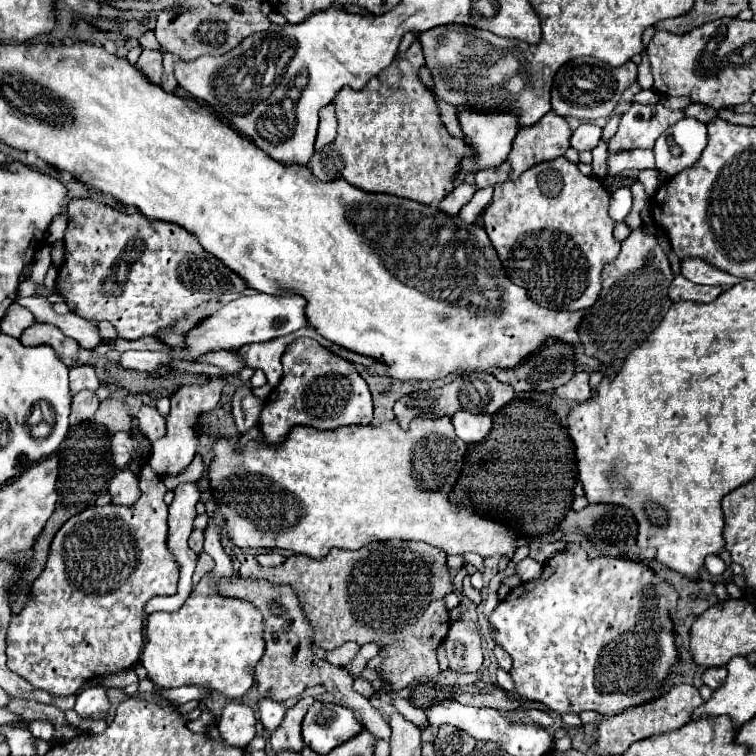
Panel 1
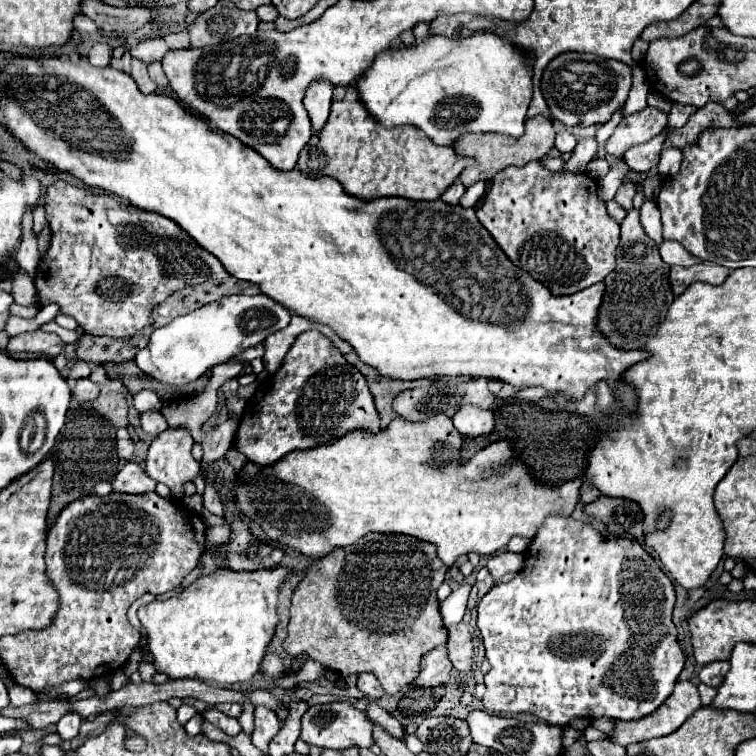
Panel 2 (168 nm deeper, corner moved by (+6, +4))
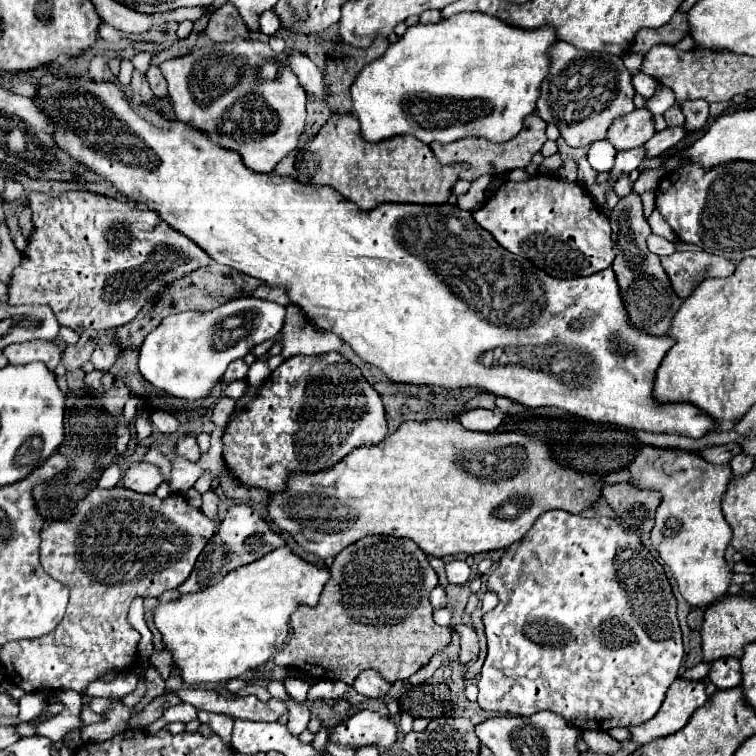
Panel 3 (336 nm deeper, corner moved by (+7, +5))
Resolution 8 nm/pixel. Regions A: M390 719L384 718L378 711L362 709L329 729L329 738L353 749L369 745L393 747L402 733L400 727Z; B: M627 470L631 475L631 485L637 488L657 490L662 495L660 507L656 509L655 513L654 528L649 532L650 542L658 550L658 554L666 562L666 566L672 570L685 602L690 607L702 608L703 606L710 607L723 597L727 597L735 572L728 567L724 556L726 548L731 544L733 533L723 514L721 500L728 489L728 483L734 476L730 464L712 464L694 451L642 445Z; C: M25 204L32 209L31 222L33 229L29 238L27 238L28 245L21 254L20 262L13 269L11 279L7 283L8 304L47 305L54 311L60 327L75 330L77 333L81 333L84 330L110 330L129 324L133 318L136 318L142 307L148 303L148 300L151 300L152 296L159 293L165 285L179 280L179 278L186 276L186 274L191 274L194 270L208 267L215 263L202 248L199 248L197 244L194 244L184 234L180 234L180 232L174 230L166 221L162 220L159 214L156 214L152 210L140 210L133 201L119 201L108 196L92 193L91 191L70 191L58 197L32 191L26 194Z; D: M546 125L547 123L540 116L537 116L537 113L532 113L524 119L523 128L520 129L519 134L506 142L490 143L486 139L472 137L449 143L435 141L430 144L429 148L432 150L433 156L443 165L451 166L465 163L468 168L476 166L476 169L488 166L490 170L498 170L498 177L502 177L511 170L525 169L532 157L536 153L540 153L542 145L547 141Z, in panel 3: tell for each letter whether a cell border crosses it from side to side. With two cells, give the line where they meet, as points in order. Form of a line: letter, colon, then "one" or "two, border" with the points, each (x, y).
A: one
B: one
C: one
D: one

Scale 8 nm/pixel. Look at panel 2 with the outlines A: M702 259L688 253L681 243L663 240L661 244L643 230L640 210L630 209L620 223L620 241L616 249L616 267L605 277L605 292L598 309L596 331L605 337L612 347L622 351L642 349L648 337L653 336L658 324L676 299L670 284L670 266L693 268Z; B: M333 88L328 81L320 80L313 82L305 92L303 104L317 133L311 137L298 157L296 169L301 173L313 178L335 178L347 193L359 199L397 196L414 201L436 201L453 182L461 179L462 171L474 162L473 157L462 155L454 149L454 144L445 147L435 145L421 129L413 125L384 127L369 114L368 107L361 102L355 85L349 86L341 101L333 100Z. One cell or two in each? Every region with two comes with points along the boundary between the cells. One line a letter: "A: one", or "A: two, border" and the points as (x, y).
A: two, border (658, 244), (660, 258), (670, 265)
B: two, border (333, 100), (327, 120), (317, 133)

